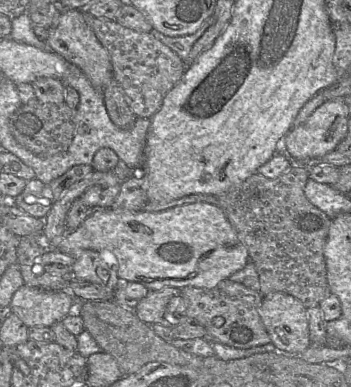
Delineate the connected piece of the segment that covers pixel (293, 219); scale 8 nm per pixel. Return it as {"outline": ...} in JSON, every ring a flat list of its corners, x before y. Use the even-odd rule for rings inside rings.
{"outline":[[292,165,285,173,277,178,269,179,258,172,255,172,249,176,243,183,234,188,233,190,223,193,223,194,194,194,184,197,184,204,194,204,194,203,210,203,211,205,216,205,220,207,229,222,232,224,234,229,237,231,240,239,246,245,249,251,249,260,253,262,259,276,259,292,265,297,266,295,273,292,283,292,300,300,306,307,319,306,320,302,332,294,328,281,327,281,327,270,326,261,324,256,324,247,326,244,327,236,331,226,332,218,329,217,325,212,314,206,306,197,304,188,310,178,308,167,306,166,296,166]]}

